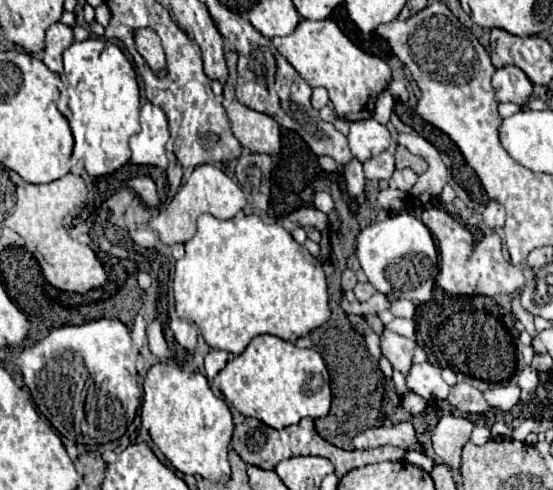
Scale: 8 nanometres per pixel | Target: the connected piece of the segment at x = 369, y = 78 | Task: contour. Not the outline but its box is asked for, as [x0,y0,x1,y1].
[271,19,391,121]

